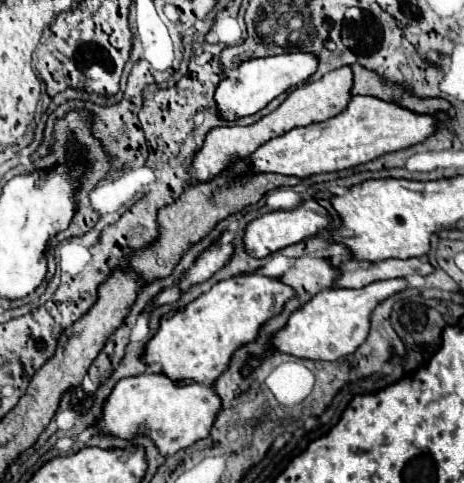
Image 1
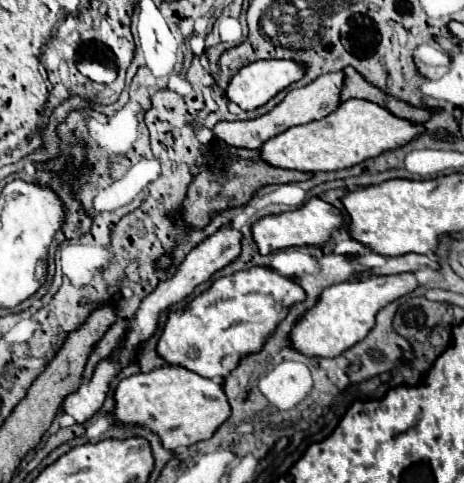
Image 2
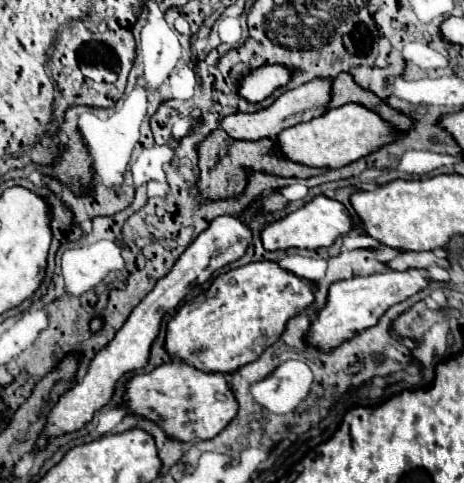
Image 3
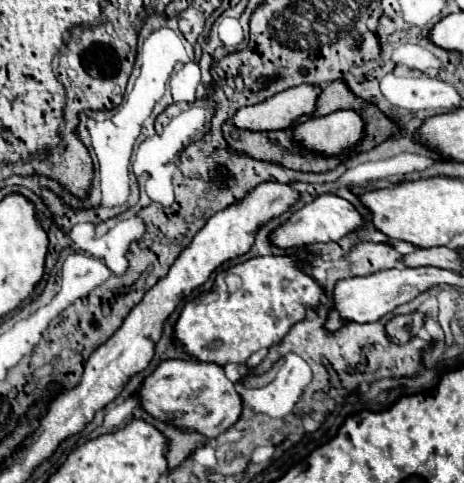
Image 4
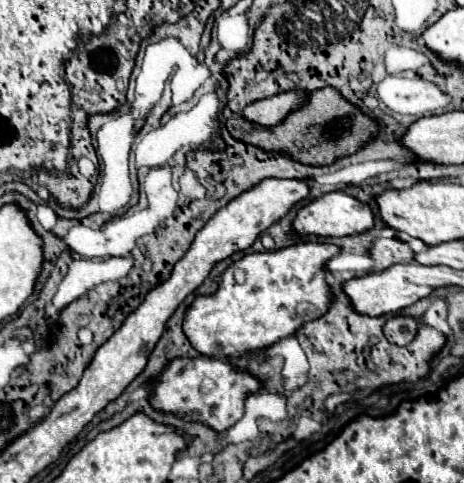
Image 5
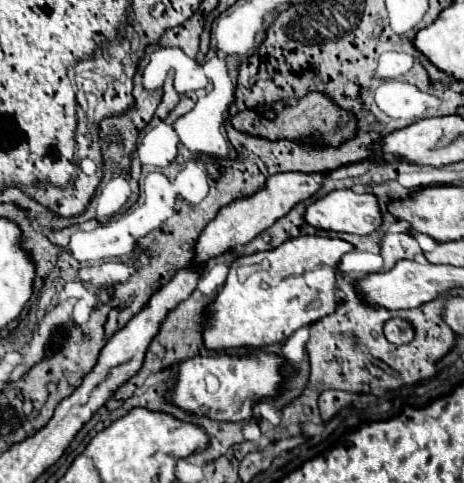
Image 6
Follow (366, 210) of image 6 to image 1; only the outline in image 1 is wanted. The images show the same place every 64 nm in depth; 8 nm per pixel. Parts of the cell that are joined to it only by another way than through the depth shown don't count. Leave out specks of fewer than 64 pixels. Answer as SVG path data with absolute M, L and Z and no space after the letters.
M308 198L304 200L298 208L294 210L278 210L278 212L268 212L256 220L252 220L248 226L246 226L246 232L244 232L244 248L248 254L256 256L256 258L266 258L268 254L272 252L278 252L290 244L296 244L308 236L314 236L320 228L326 228L330 222L328 214L324 212L324 208L314 200L314 198Z

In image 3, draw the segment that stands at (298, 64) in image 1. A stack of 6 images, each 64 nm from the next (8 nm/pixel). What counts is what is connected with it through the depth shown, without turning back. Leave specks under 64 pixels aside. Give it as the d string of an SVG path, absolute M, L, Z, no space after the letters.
M264 64L240 78L238 92L240 98L248 100L250 104L258 104L268 98L276 88L286 86L292 78L292 70L284 64Z

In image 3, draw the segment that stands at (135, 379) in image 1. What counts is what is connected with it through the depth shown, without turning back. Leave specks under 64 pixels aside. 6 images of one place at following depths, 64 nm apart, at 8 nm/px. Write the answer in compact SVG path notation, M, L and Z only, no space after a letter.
M172 360L150 374L136 374L124 384L124 406L130 414L148 420L162 420L164 432L176 440L210 440L236 416L236 400L224 374L204 374L186 362Z

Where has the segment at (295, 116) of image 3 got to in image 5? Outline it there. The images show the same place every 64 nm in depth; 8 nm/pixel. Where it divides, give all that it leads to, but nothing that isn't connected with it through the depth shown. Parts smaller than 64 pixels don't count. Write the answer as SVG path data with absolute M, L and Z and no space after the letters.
M282 92L280 96L248 104L248 108L242 110L242 116L248 116L248 120L256 120L256 124L264 124L264 128L268 128L268 124L280 124L280 120L284 120L284 116L304 100L304 96L308 96L308 92Z

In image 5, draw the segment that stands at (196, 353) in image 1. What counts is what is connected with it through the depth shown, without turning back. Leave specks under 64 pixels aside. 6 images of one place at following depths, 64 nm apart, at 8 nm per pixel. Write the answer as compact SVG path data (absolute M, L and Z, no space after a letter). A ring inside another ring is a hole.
M300 242L276 252L258 252L258 254L246 254L242 260L234 262L224 274L222 282L218 284L218 290L210 296L198 296L184 314L184 334L194 350L198 350L202 356L218 356L218 358L240 358L246 352L268 348L282 338L292 336L302 324L320 318L328 310L330 302L330 288L324 280L324 264L332 256L336 256L340 250L332 244L314 244L314 242ZM234 272L244 272L244 282L238 284L234 280Z

